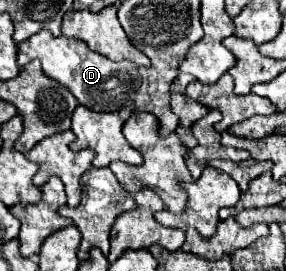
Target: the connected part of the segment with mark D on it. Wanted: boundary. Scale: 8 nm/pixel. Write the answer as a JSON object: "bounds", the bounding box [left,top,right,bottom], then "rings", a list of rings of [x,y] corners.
{"bounds":[18,32,142,112],"rings":[[[38,32],[38,34],[30,36],[28,40],[24,40],[22,44],[18,44],[18,66],[20,68],[26,66],[34,58],[38,58],[42,62],[44,74],[48,74],[50,78],[54,78],[56,82],[66,86],[82,106],[86,106],[86,108],[90,108],[94,112],[116,112],[116,110],[132,106],[134,96],[136,96],[138,88],[140,88],[140,80],[142,80],[136,64],[132,64],[132,62],[112,62],[106,56],[92,52],[82,40],[74,40],[74,38],[66,38],[66,36],[54,38],[50,32]]]}

